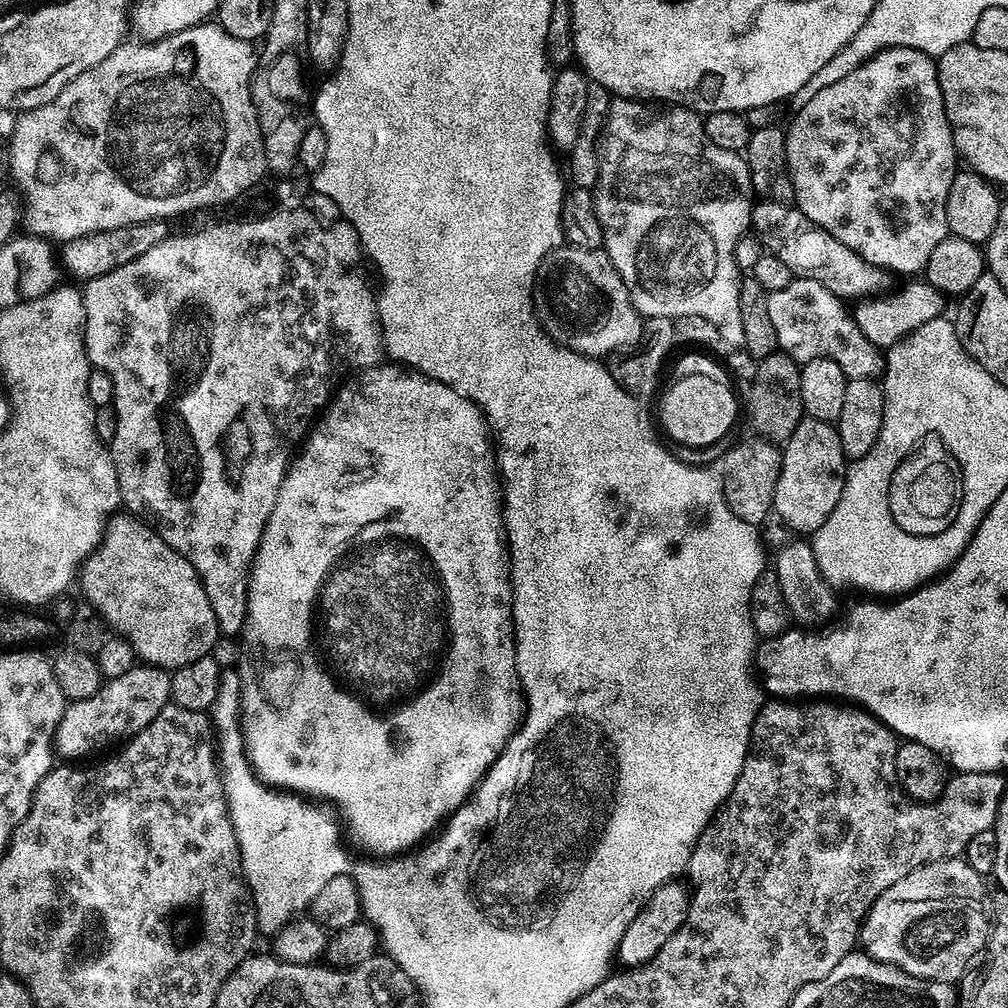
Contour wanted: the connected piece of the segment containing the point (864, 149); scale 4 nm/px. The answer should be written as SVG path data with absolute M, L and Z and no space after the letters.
M883 48L878 55L871 56L866 63L860 64L853 72L846 74L842 82L836 82L834 86L828 86L826 90L820 90L818 94L814 94L814 98L810 98L806 106L795 109L796 117L786 124L784 157L788 163L790 182L794 186L796 195L795 207L799 208L802 214L806 214L806 218L810 218L810 222L814 222L816 227L838 238L842 246L846 246L854 254L870 262L876 270L887 270L889 273L890 271L923 273L928 265L930 254L934 254L934 246L938 246L950 235L946 222L946 194L950 194L950 182L954 182L958 171L958 165L956 165L958 153L952 137L952 127L946 114L936 66L937 61L933 57L919 52L916 48Z

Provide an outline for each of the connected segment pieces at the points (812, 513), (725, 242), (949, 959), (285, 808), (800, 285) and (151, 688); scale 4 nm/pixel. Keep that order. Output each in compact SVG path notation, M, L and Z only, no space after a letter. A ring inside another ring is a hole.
M805 415L804 419L798 422L794 434L790 434L790 438L783 445L780 457L782 466L772 503L775 515L780 515L796 531L793 533L817 532L822 522L830 518L834 506L838 506L838 498L842 498L846 457L836 433L835 423Z
M613 99L612 105L604 119L604 127L600 130L596 145L596 157L598 158L598 178L596 186L592 189L592 198L598 222L604 227L604 247L614 270L622 278L626 290L632 299L641 317L648 316L697 316L706 318L720 332L720 340L728 346L740 346L744 343L742 334L742 318L738 310L738 298L740 297L740 282L742 270L736 264L736 247L741 238L749 231L752 223L753 190L752 179L748 173L747 159L739 152L719 149L708 143L704 136L704 121L690 108L679 106L665 106L660 102L645 102L643 100Z
M963 858L930 862L906 874L906 878L898 878L898 882L890 886L890 890L876 899L872 909L864 917L864 923L860 925L858 940L863 951L873 960L893 964L923 980L944 978L949 975L947 972L952 972L955 968L963 969L963 964L968 959L971 961L983 953L984 945L988 942L990 908L987 903L984 905L984 884L982 877Z
M223 671L218 686L218 698L210 709L212 727L217 733L228 732L218 740L218 763L224 782L224 797L228 803L228 817L236 831L240 843L240 861L244 871L244 881L252 893L252 905L256 908L256 927L261 933L275 934L282 926L291 924L297 914L311 905L312 899L336 876L349 875L352 860L346 849L340 845L342 824L335 815L327 812L327 807L316 802L305 802L299 795L277 790L264 783L252 770L244 751L240 727L240 673Z
M794 278L790 286L768 293L770 326L774 326L776 347L797 362L830 358L842 366L849 380L876 378L882 372L882 352L868 341L855 319L843 308L841 299L822 282Z
M137 663L129 672L118 678L101 683L98 691L90 698L73 700L67 705L62 718L56 723L56 735L54 737L54 752L57 757L65 756L65 761L80 762L83 756L96 752L99 748L108 748L115 740L123 741L138 735L158 714L167 708L172 699L172 677L169 669L155 668L153 664Z

